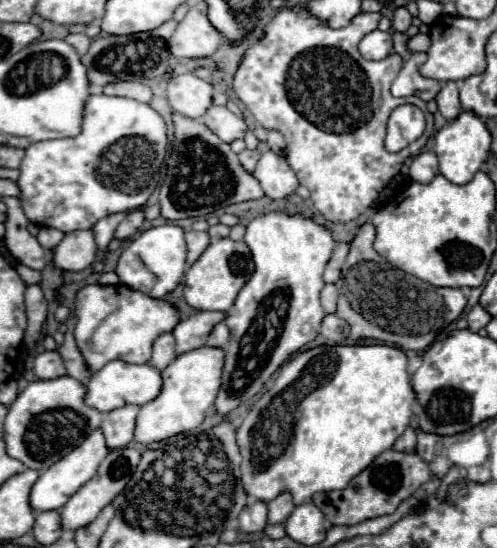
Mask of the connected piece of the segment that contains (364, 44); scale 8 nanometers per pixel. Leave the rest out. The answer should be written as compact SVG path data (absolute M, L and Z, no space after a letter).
M374 30L360 40L358 50L366 60L382 60L392 52L392 36L390 32Z

